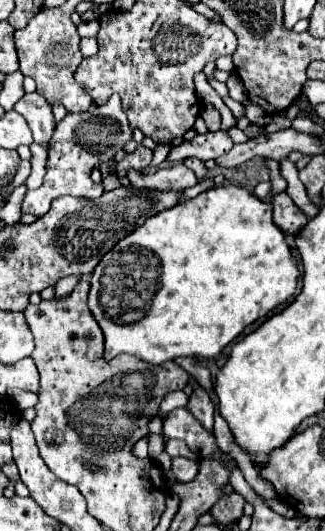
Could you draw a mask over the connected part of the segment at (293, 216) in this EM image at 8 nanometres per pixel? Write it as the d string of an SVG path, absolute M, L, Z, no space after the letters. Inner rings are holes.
M287 193L273 195L271 205L273 205L273 221L279 229L295 235L307 223L305 213L301 213L301 209L297 209L297 205L293 205L293 199Z

